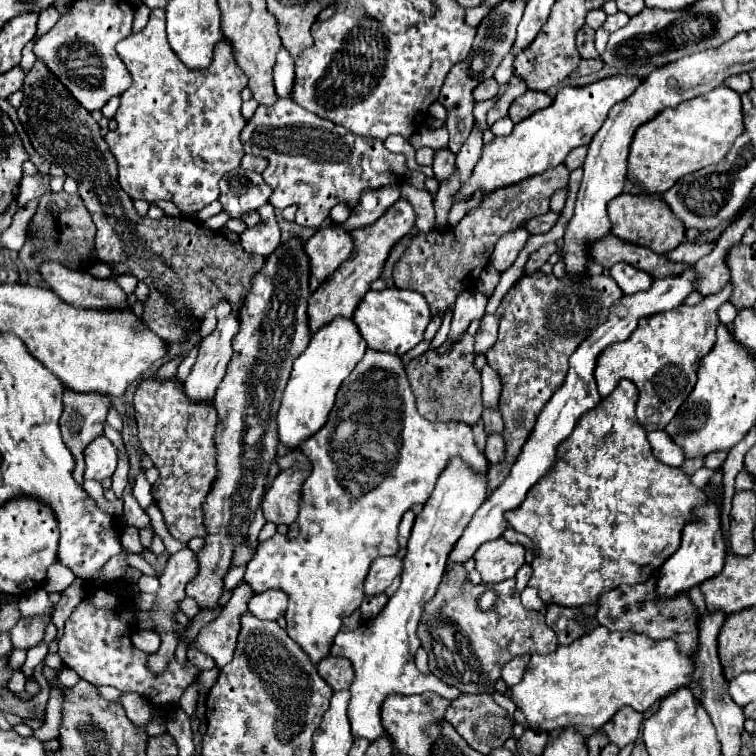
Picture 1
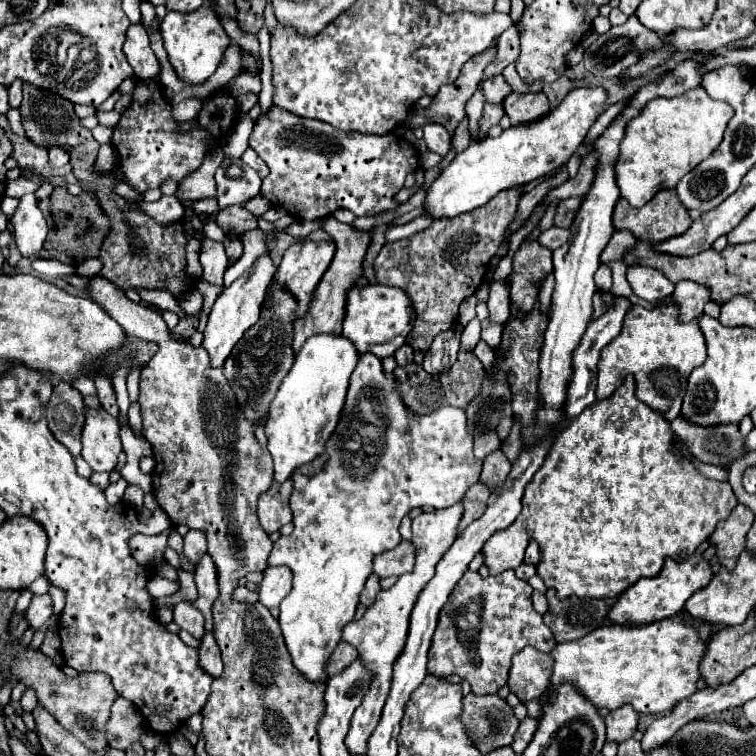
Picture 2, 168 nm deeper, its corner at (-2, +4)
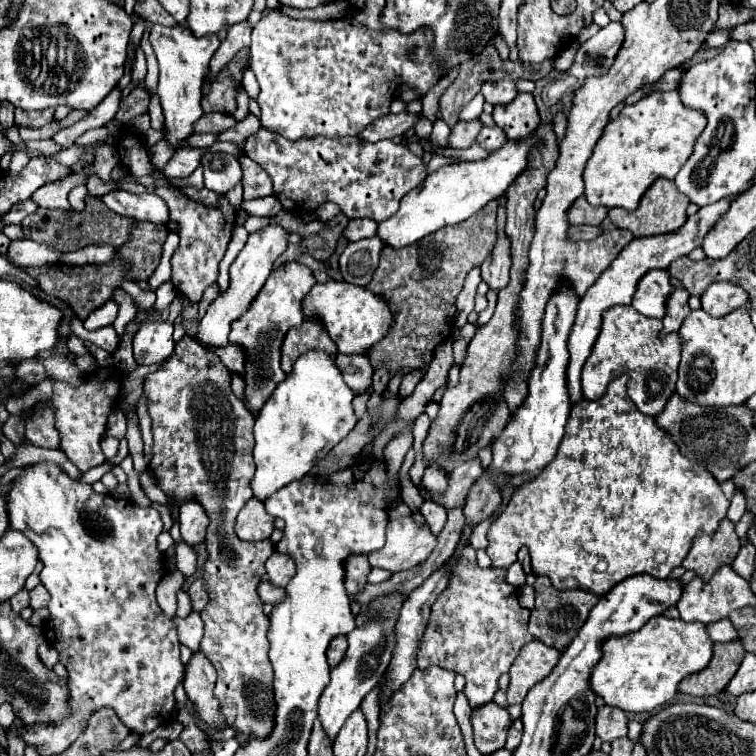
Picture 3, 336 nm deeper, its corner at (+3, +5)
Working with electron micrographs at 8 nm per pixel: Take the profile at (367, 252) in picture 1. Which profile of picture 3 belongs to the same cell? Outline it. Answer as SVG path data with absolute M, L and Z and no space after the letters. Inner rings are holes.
M305 319L299 329L287 331L285 341L281 345L281 369L289 375L297 357L301 357L307 351L323 351L337 355L337 349L327 331L317 321L311 319Z

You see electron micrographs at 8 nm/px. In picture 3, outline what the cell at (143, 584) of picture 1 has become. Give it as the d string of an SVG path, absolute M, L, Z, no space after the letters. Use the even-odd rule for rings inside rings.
M179 591L177 593L177 599L179 599L179 607L177 607L177 617L187 617L193 609L191 609L191 601L189 601L189 595L185 591Z

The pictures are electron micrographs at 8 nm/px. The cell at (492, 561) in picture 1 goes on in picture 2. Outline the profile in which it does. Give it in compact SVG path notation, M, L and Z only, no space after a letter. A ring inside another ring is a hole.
M626 376L624 384L606 400L598 400L594 402L590 408L586 408L580 416L576 416L568 428L564 428L548 456L546 462L542 464L542 468L534 474L532 482L526 486L524 498L522 498L522 510L519 516L514 521L514 524L508 530L500 530L496 534L490 536L490 540L484 544L482 548L482 556L484 556L484 564L488 566L490 574L502 574L508 568L518 568L524 560L524 550L528 546L528 540L534 539L540 544L540 562L538 562L538 576L544 580L544 584L548 588L556 588L558 598L568 598L568 596L588 596L588 598L618 598L624 590L628 590L632 584L636 584L640 578L652 578L662 570L662 560L668 556L678 556L680 552L688 552L692 554L716 528L718 520L728 518L728 514L736 508L738 500L736 494L732 490L730 484L720 484L716 480L710 480L706 476L702 476L688 460L678 458L674 452L674 444L672 444L672 430L670 424L662 418L662 414L650 410L646 404L642 404L636 394L636 380L632 376Z

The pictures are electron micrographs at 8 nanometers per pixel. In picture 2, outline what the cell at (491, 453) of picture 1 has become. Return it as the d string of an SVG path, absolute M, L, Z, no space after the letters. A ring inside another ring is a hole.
M496 450L496 452L490 452L486 458L484 458L484 468L482 468L482 478L480 482L488 484L492 490L498 490L502 486L502 482L506 480L508 472L510 472L510 462L508 458L504 456L502 450Z

